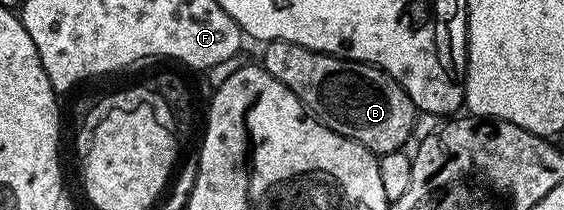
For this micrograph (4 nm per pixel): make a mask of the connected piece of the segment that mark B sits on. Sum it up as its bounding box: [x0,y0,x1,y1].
[260,40,416,154]

